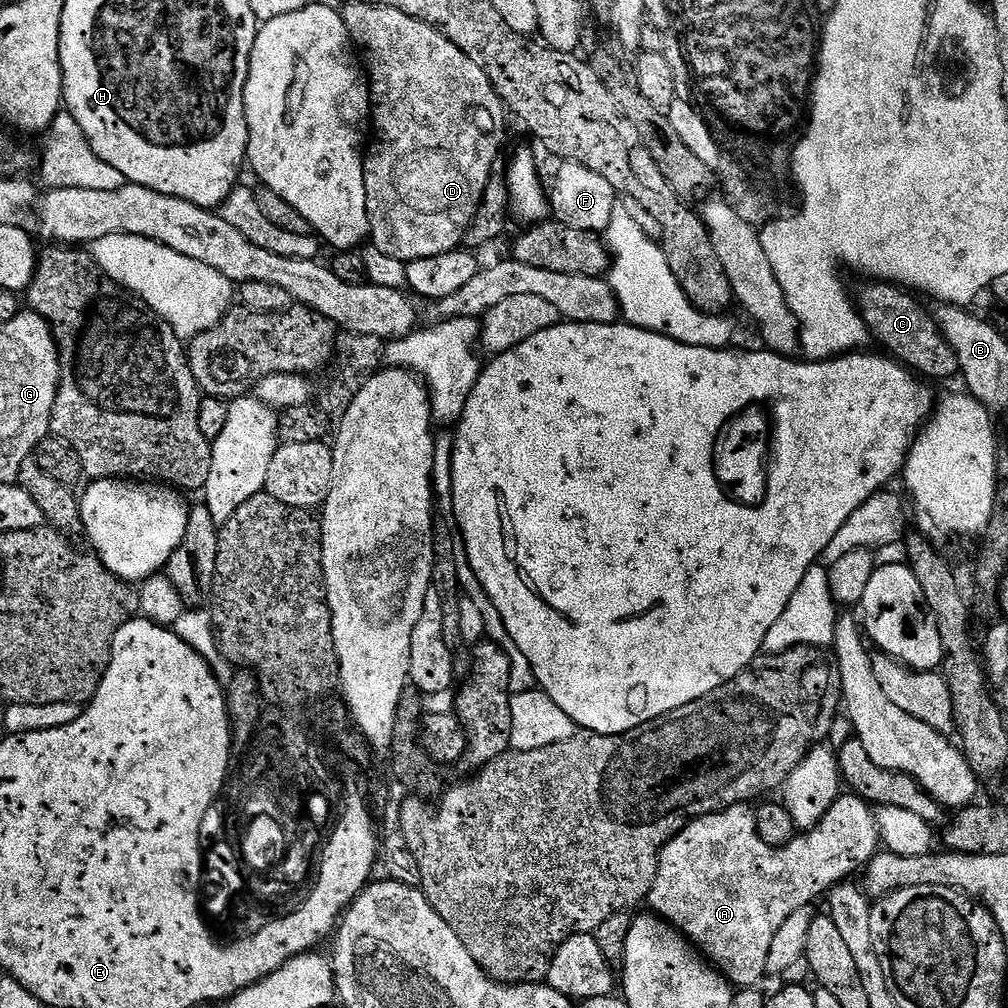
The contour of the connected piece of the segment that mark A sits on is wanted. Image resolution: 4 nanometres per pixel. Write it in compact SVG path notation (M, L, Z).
M842 794L814 828L796 835L781 848L771 848L758 838L756 814L748 804L735 804L721 812L711 812L689 820L666 847L660 849L660 861L652 889L648 892L647 907L662 920L685 936L689 944L702 953L705 960L737 989L756 988L763 976L769 975L766 958L770 942L782 922L794 910L809 907L837 884L861 871L862 866L876 855L881 847L880 831L876 825L873 805L861 796Z

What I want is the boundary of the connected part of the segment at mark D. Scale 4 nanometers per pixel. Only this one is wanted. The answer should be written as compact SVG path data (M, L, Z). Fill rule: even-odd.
M374 2L352 4L348 9L343 9L342 15L344 24L348 27L351 43L359 51L361 48L365 58L368 59L366 76L370 81L370 112L374 117L374 124L376 120L376 136L380 139L376 144L376 149L372 152L372 157L369 155L364 162L364 185L368 199L371 247L377 248L378 251L390 258L405 262L457 251L461 247L460 239L462 241L465 239L472 219L476 217L476 210L484 199L484 191L488 189L488 182L494 176L492 167L495 166L496 155L500 152L500 139L504 136L503 120L504 116L506 117L500 96L492 87L491 82L488 81L488 75L470 57L462 54L462 50L458 50L458 46L454 46L454 42L450 42L432 25L426 24L422 20L415 20L412 16L406 15L405 12L399 12L393 8L379 8Z

